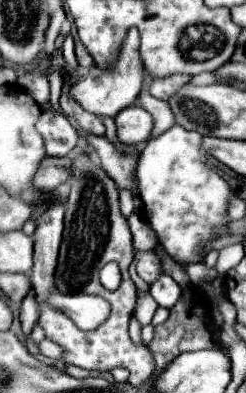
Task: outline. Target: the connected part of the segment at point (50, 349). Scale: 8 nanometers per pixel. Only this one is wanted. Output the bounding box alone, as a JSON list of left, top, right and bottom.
[39,341,63,361]

